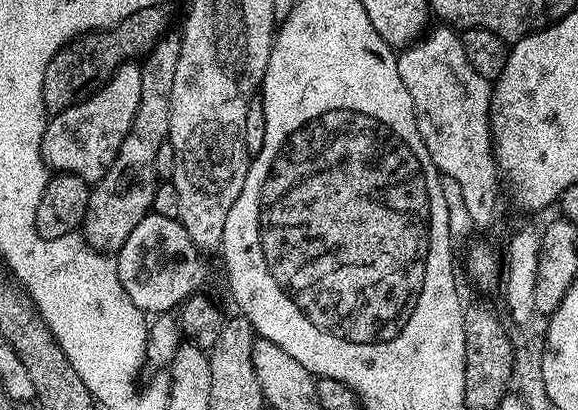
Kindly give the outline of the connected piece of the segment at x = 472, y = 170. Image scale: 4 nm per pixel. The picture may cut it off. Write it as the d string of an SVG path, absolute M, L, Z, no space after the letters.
M452 27L439 28L429 28L419 40L407 46L397 56L398 75L402 75L406 91L410 91L418 131L426 143L426 151L430 151L430 159L449 182L452 180L460 188L460 201L464 204L469 219L478 228L484 229L487 225L494 224L500 217L502 174L496 165L490 120L493 86L486 79L482 79L482 75L478 75L474 67L470 67L470 59L466 59L466 51L460 42L460 33Z

